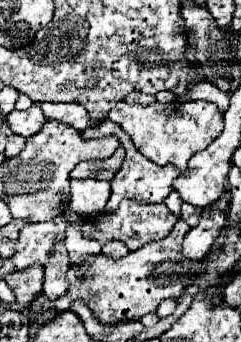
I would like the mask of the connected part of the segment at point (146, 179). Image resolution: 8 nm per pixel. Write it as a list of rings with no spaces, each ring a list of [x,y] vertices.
[[[105,119],[101,125],[95,125],[95,127],[83,131],[83,137],[89,137],[89,139],[91,137],[103,137],[103,135],[115,135],[121,141],[121,145],[125,147],[125,151],[127,151],[125,161],[123,161],[123,169],[119,169],[119,173],[111,181],[111,197],[109,197],[109,201],[105,205],[105,211],[115,213],[123,199],[133,199],[133,201],[141,201],[141,203],[163,203],[163,199],[173,191],[173,181],[179,177],[179,169],[173,167],[173,165],[159,167],[153,161],[149,161],[147,157],[143,157],[135,149],[133,141],[129,141],[129,135],[121,127],[113,125],[113,121],[109,121],[109,119]]]

